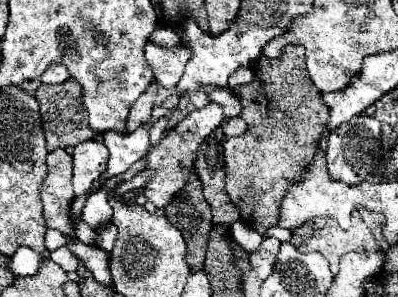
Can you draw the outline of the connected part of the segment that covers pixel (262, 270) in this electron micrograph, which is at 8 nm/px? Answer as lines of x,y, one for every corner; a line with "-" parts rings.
264,237
262,243
260,243
260,247
248,255
248,261
250,261
250,265
252,265
252,269
254,269
254,273
256,273
258,279
266,279
270,275
272,265
276,261
276,251
280,247
276,243
280,243
280,241

